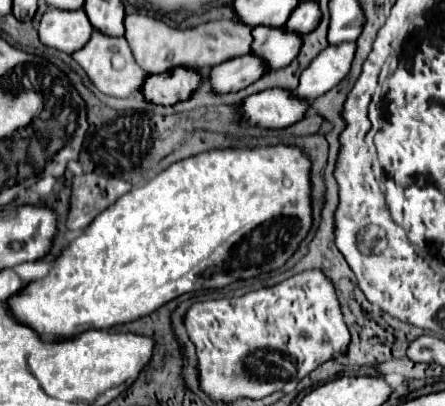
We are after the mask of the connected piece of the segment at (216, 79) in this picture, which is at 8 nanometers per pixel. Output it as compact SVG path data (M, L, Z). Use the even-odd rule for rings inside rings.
M249 52L241 58L233 58L211 68L209 80L213 84L213 90L217 90L219 94L227 94L243 90L245 86L257 82L257 78L261 78L265 72L267 72L265 62L257 54Z

